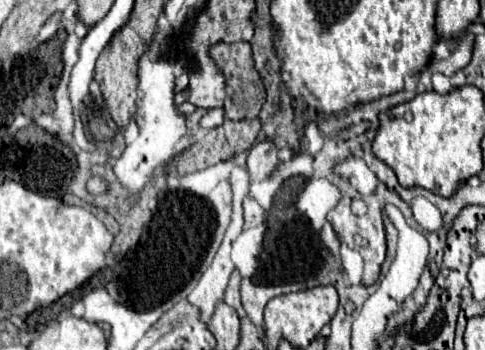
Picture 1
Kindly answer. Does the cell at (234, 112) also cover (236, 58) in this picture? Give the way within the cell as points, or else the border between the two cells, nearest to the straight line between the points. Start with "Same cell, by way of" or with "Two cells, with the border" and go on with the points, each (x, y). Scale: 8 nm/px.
Same cell, by way of (245, 85)

